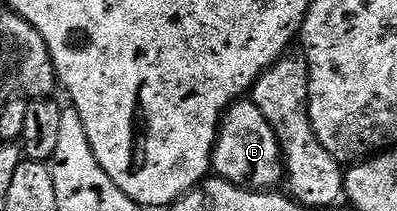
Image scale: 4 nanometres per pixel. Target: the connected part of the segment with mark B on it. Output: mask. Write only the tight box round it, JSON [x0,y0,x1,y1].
[212,98,286,189]

